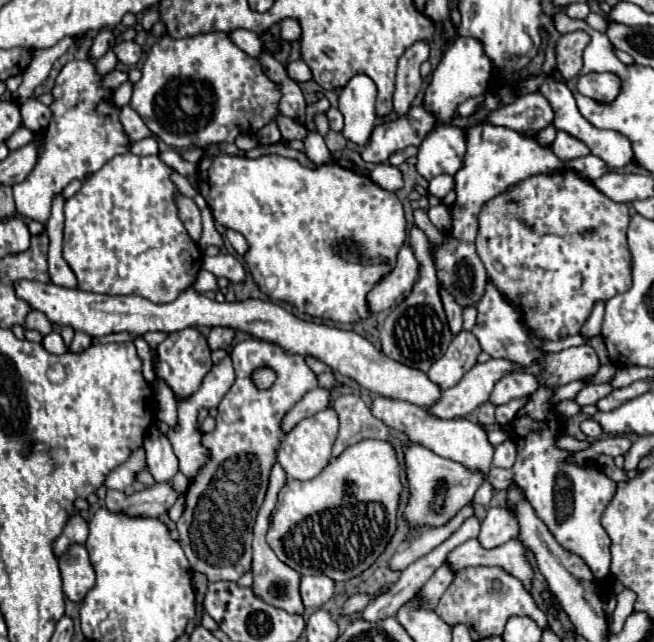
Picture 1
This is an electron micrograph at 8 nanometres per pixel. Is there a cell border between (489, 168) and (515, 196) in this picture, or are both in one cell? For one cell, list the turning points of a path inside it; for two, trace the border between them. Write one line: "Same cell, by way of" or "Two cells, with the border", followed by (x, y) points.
Two cells, with the border (479, 215), (487, 201), (502, 194), (509, 187), (515, 186), (519, 181), (523, 181), (523, 179), (527, 179), (531, 175), (548, 174)

